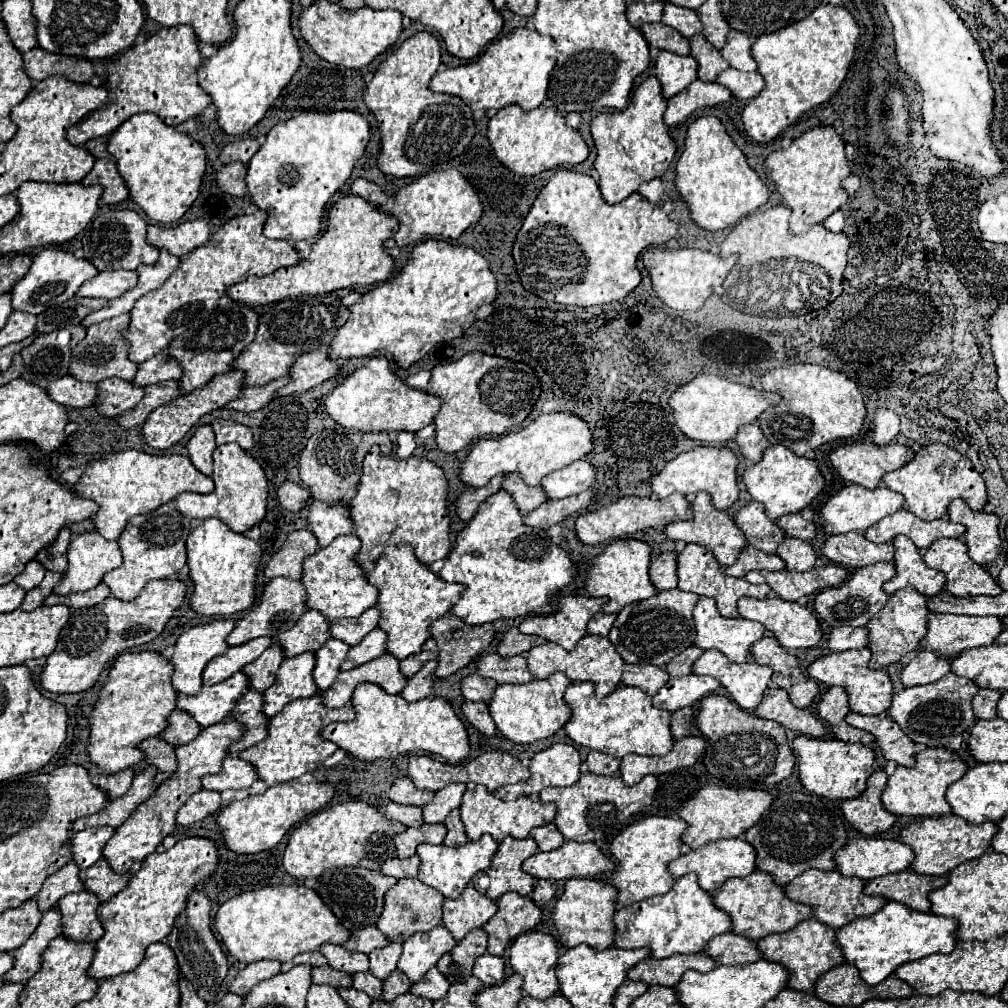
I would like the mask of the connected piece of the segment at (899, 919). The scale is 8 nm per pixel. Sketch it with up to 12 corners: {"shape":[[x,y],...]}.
{"shape":[[886,902],[836,930],[870,986],[948,954],[956,920]]}

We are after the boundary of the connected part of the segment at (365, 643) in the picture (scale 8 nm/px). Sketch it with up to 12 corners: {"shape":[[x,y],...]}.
{"shape":[[368,632],[348,650],[342,670],[384,654],[384,632]]}

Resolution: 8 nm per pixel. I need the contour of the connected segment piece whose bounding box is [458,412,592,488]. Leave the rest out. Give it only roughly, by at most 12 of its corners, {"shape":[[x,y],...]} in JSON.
{"shape":[[566,412],[542,414],[478,440],[458,478],[482,488],[518,472],[538,486],[584,458],[592,430]]}

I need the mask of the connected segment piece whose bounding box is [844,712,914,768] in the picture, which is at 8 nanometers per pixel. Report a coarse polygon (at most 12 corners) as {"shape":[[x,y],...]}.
{"shape":[[850,712],[844,720],[870,732],[886,760],[914,764],[912,742],[888,716]]}

